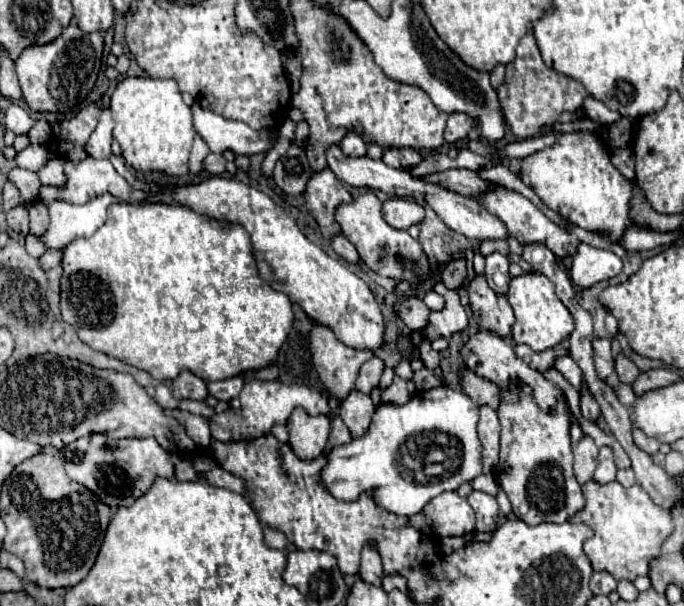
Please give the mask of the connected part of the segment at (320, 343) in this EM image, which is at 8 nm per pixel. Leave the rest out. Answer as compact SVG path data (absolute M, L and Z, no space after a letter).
M314 325L310 333L310 349L312 363L318 371L320 381L338 401L344 401L348 397L358 377L360 365L374 355L372 351L358 351L346 347L324 325Z

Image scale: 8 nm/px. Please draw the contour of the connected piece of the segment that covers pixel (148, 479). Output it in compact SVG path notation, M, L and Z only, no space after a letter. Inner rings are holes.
M104 433L80 437L72 445L62 449L62 461L66 473L86 489L92 489L100 501L108 507L128 507L132 501L142 497L156 477L174 479L176 473L176 453L162 449L156 439L110 439Z

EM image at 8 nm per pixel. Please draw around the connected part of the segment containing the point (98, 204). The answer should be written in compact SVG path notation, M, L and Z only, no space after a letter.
M110 193L94 197L86 205L72 205L66 201L54 201L50 209L50 227L40 237L46 249L64 249L78 237L90 237L106 221L106 209L112 203L124 203Z

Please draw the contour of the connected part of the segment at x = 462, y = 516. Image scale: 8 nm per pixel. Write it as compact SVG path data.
M452 491L434 497L422 513L408 519L408 525L414 529L430 525L440 537L462 537L476 529L476 515L468 501Z

